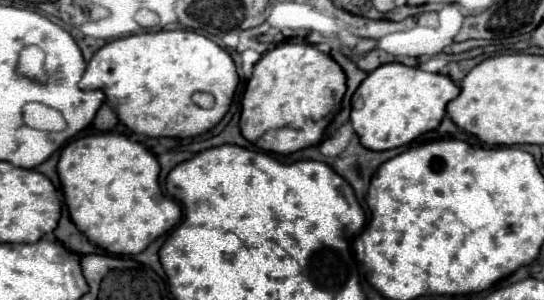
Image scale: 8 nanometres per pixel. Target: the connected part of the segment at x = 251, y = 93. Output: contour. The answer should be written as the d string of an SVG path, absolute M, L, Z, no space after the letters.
M280 43L272 51L266 51L254 65L254 73L246 85L246 93L242 99L242 135L262 151L278 155L290 155L300 149L318 145L324 139L324 129L338 115L344 93L346 75L330 55L322 53L310 43Z

